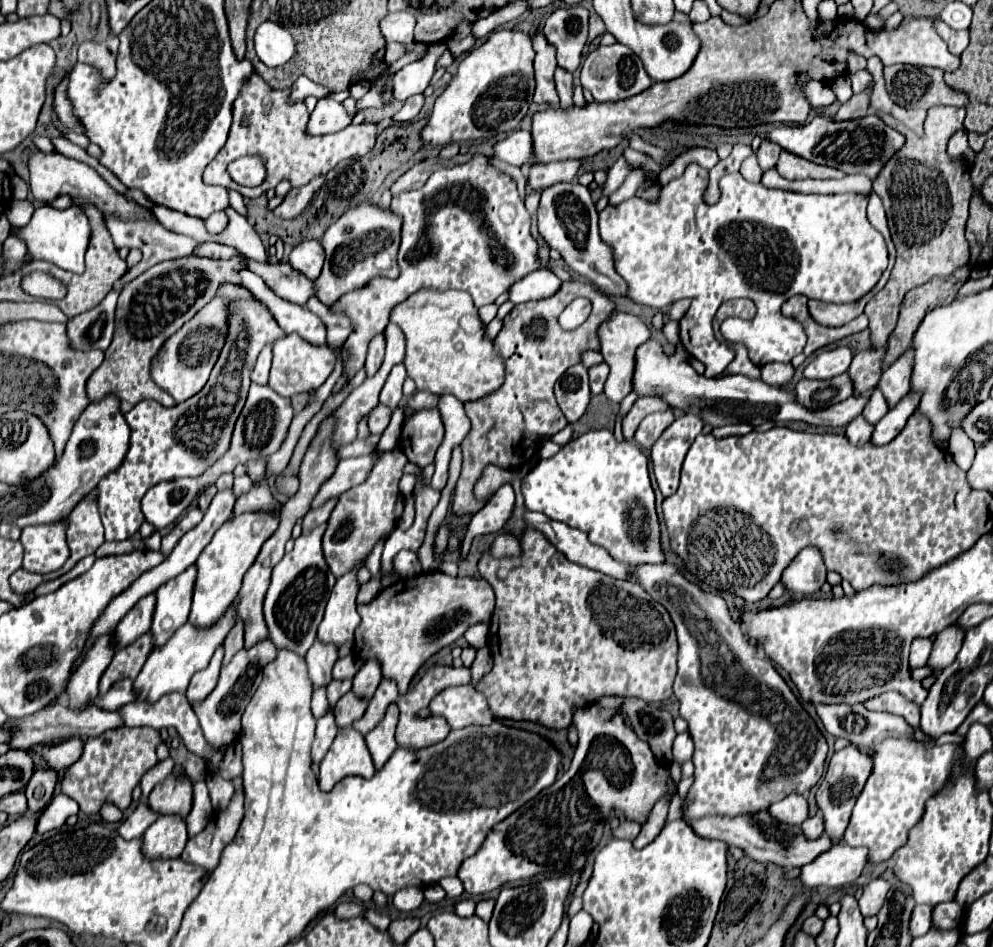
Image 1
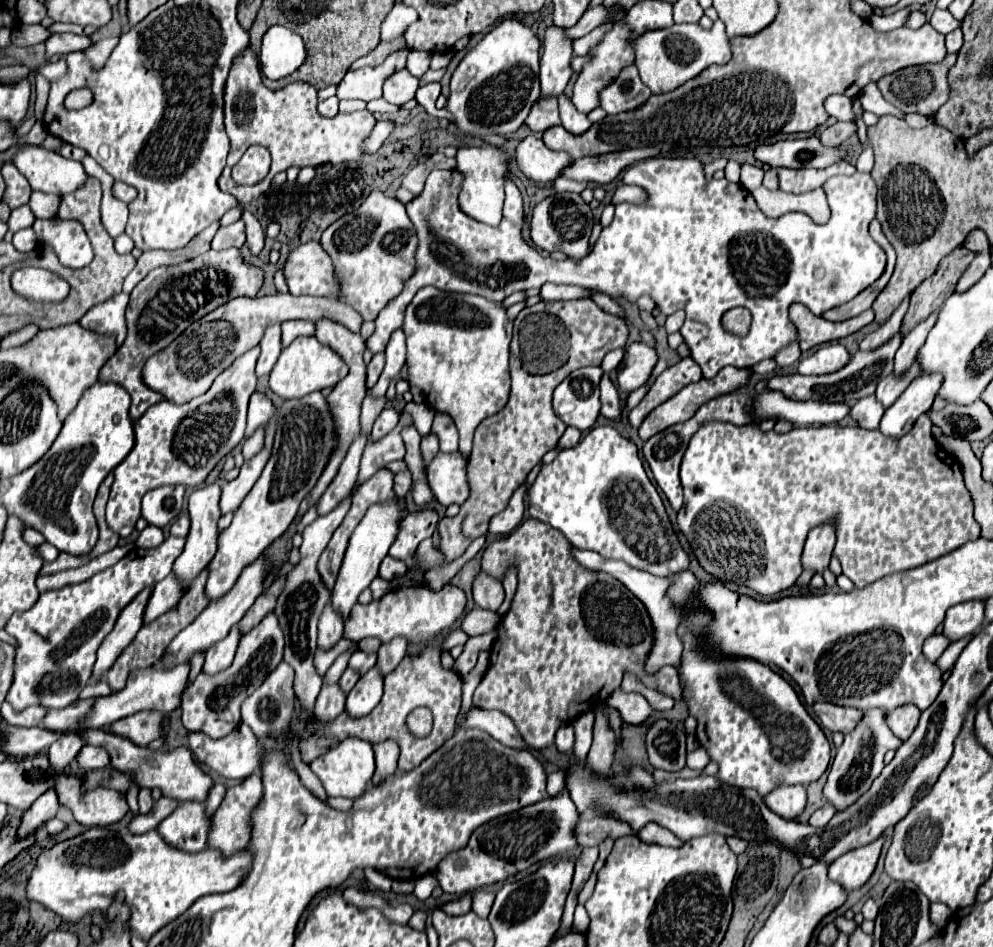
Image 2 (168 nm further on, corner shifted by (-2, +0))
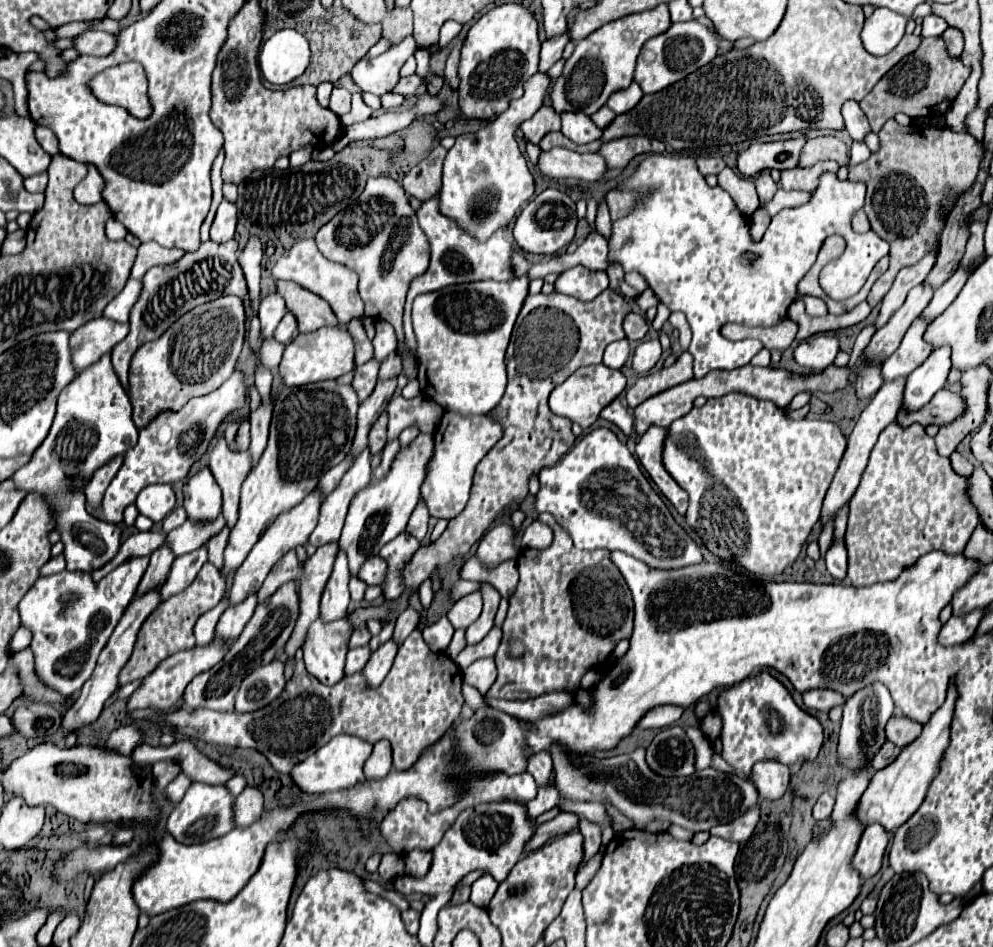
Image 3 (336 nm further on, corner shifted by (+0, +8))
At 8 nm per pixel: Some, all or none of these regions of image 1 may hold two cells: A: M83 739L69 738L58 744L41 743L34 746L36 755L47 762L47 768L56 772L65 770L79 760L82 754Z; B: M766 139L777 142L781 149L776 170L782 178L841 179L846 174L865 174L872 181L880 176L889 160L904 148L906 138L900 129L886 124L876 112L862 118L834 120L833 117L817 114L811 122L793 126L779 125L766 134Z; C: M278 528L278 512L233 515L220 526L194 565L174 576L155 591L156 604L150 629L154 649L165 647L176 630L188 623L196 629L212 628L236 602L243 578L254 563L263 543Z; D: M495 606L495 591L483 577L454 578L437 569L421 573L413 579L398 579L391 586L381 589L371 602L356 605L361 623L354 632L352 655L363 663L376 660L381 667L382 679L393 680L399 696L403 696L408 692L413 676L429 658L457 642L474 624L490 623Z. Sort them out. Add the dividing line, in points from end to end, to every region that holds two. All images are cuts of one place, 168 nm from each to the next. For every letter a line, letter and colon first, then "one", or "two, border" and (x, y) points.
A: one
B: two, border (782, 149), (795, 152), (814, 163), (836, 167), (845, 174)
C: two, border (194, 565), (196, 572), (193, 580), (190, 610), (187, 616), (188, 622)
D: one

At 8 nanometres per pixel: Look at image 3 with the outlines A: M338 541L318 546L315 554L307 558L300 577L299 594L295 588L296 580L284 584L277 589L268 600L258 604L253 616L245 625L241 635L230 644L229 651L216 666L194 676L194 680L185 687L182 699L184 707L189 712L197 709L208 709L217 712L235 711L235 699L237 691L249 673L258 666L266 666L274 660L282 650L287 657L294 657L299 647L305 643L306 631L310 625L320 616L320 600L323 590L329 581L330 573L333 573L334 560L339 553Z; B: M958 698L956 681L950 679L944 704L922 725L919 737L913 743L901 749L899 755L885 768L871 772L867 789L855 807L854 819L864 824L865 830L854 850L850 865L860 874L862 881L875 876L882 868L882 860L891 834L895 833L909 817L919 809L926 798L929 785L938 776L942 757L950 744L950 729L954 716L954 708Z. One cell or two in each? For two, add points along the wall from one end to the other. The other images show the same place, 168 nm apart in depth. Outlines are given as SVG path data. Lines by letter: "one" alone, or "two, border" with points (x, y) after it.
A: two, border (299, 594), (299, 612), (283, 649)
B: two, border (865, 827), (876, 822), (890, 834)

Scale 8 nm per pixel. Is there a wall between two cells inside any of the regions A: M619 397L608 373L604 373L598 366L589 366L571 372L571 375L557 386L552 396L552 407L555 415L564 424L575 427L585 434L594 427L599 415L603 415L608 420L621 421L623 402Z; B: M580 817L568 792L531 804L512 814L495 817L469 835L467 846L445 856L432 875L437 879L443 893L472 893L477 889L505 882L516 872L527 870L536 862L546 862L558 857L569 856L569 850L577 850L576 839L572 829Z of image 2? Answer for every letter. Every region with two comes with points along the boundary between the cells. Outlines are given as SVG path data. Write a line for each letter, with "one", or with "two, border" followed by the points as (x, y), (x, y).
A: two, border (604, 373), (599, 382), (600, 414)
B: one

